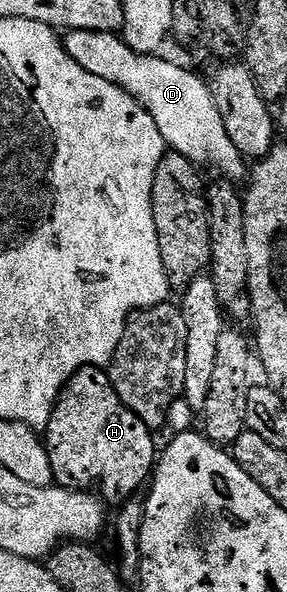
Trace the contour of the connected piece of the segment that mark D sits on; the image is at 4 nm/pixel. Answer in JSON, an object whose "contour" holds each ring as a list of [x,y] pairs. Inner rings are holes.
{"contour":[[[77,30],[68,31],[62,41],[64,50],[77,66],[124,88],[143,105],[153,122],[157,122],[157,130],[161,130],[161,138],[170,151],[180,152],[197,166],[208,164],[216,168],[220,177],[232,182],[242,181],[248,175],[248,165],[225,130],[221,110],[217,110],[208,81],[171,60],[162,60],[162,55],[135,52],[126,39],[117,37],[115,32]]]}

